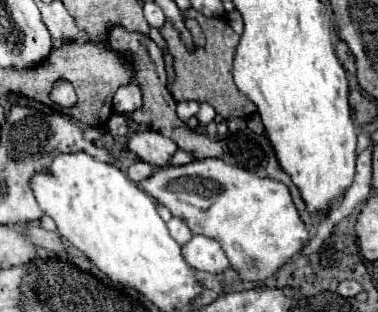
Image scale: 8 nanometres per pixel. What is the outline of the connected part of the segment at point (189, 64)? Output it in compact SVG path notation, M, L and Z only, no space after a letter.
M200 17L200 27L206 35L206 47L196 49L194 53L188 53L184 43L180 41L178 31L166 21L164 27L160 29L162 37L168 43L168 51L174 57L174 71L176 77L172 83L168 83L170 93L174 95L176 101L206 101L210 103L218 115L222 115L224 119L232 119L232 117L250 117L252 113L256 113L256 105L234 85L234 77L232 77L232 59L234 59L234 51L238 45L238 35L232 31L232 27L216 17Z

